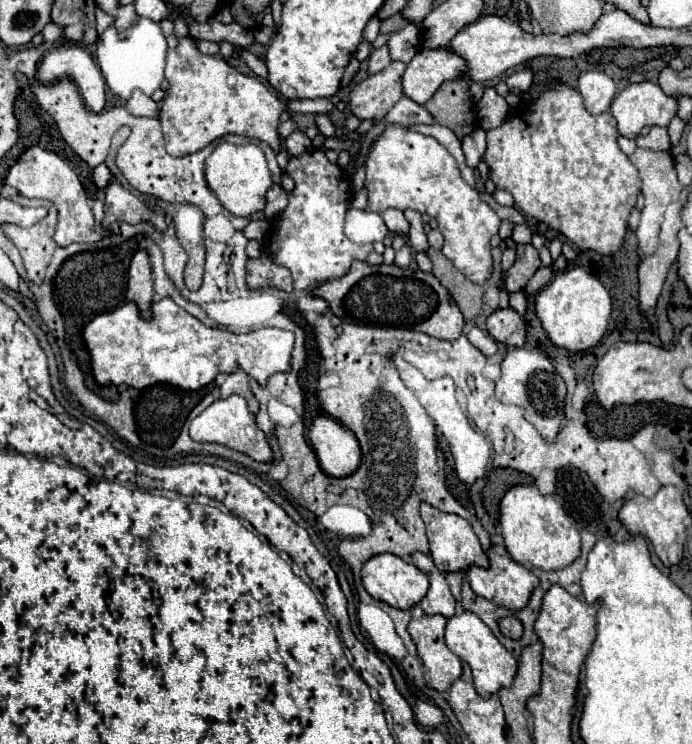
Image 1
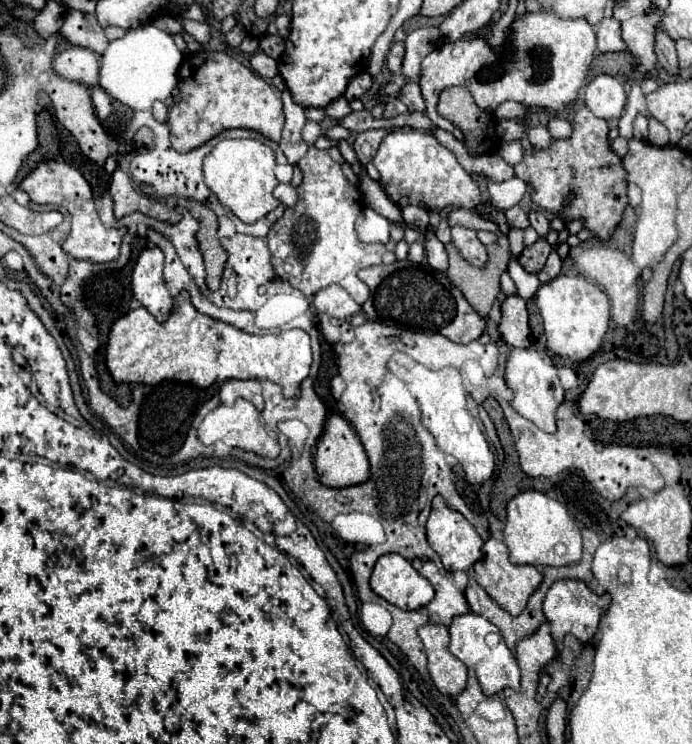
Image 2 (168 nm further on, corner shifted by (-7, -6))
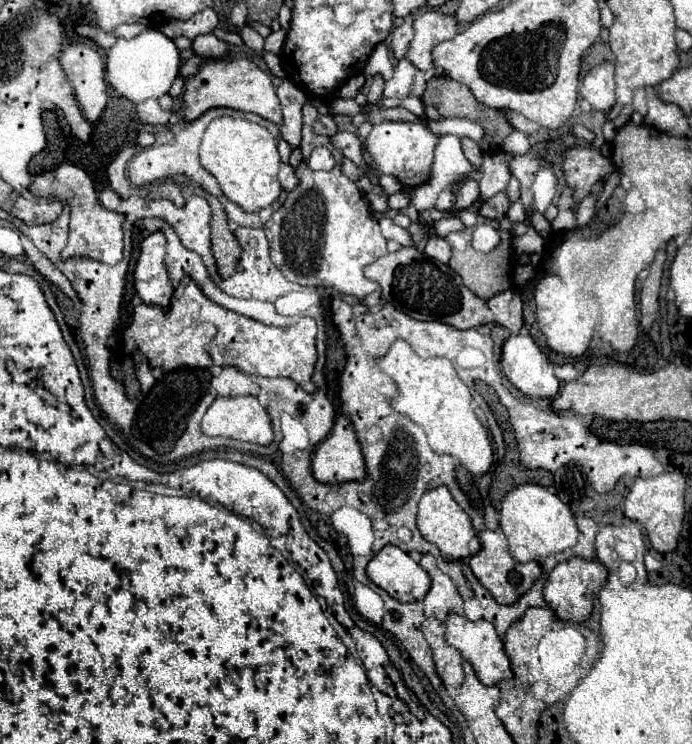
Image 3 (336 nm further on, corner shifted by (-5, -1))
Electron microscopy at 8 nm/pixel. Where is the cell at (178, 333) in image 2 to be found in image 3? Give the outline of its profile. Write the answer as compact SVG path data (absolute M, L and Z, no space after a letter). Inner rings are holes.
M187 280L175 290L167 310L153 304L139 304L133 310L131 324L123 332L123 354L139 350L147 358L149 368L161 368L163 372L181 366L233 366L253 376L285 376L297 382L305 392L315 392L311 382L317 360L315 332L317 326L313 318L303 318L287 328L275 328L225 310L207 300L193 280Z

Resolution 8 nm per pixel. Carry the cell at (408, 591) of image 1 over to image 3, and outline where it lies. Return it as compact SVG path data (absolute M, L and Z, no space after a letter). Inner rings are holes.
M385 546L377 552L366 573L373 584L401 602L423 600L431 588L429 574L397 546Z

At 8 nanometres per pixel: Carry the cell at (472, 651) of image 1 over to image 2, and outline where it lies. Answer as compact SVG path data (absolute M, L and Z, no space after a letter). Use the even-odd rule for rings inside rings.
M467 613L467 615L459 615L459 617L455 617L455 621L451 623L451 627L449 627L449 631L451 631L451 645L449 645L449 649L451 649L451 653L457 657L457 659L461 659L467 667L475 667L475 675L477 675L477 679L479 679L479 685L481 685L481 689L483 689L483 693L489 697L489 695L495 695L495 693L499 693L499 691L503 691L505 687L511 687L511 689L515 689L515 691L519 691L519 667L517 667L517 661L515 661L515 657L511 655L511 651L509 651L509 647L503 643L503 641L499 641L499 645L497 647L489 647L487 643L485 643L485 635L487 633L497 633L499 629L491 623L491 621L487 621L485 617L481 617L481 615L475 615L475 613Z

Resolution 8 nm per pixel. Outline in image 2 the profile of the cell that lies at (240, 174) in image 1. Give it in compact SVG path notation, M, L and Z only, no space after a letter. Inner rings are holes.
M221 139L203 159L203 175L207 187L227 209L231 209L243 223L255 223L279 205L273 197L277 185L273 173L275 165L271 147L263 145L259 139Z

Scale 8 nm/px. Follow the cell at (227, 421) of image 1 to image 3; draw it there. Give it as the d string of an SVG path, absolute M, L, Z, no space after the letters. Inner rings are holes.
M237 396L237 398L215 398L201 420L201 432L205 436L223 436L245 440L261 446L269 446L273 442L273 426L267 410L259 404L255 396Z

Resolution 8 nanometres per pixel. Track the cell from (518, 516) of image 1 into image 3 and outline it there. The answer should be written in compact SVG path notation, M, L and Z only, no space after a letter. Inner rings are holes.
M533 483L513 488L501 504L501 520L499 528L505 532L509 540L509 554L517 562L529 562L535 558L547 558L559 554L563 550L579 544L579 528L581 530L597 530L597 526L577 526L577 518L587 518L573 514L567 504L563 504L557 494L549 489Z

